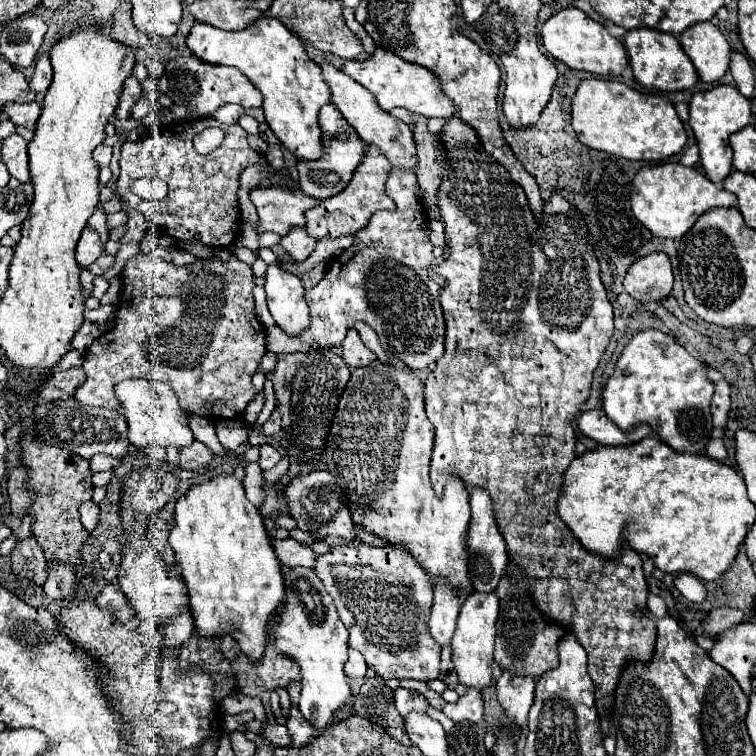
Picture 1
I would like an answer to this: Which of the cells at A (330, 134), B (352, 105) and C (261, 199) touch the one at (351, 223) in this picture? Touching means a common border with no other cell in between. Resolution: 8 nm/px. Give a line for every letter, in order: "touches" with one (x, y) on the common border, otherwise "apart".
A: touches (351, 176)
B: touches (381, 153)
C: touches (307, 210)

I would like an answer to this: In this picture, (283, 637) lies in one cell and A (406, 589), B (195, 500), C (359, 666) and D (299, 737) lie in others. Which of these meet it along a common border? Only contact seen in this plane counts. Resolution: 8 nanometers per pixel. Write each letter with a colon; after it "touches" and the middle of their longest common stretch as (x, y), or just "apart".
A: touches (334, 605)
B: touches (282, 599)
C: touches (344, 665)
D: touches (307, 721)

